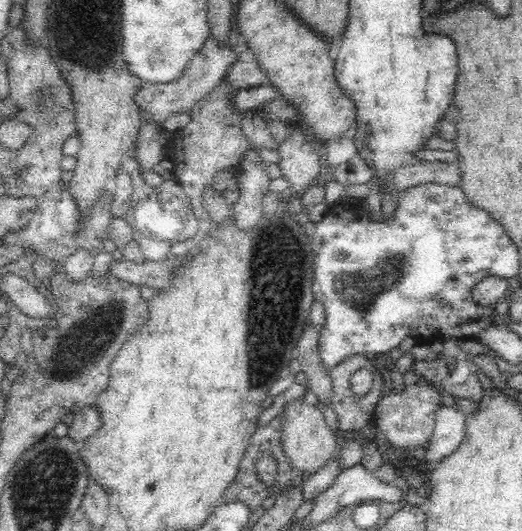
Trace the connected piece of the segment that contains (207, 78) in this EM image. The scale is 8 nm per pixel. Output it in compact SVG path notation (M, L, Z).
M209 36L204 45L200 47L200 51L190 59L184 71L180 73L180 77L177 77L174 81L153 84L141 80L140 89L134 93L133 97L140 119L163 129L164 122L168 117L190 112L191 107L198 100L207 96L218 84L222 84L223 78L226 76L226 70L238 61L238 55L246 49L248 49L248 44L244 43L236 45L236 47L228 47L228 44L220 47L216 44L214 37Z

